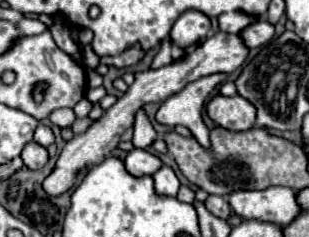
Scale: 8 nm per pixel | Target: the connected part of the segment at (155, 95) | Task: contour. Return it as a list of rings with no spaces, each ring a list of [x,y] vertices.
[[[215,33],[211,37],[207,37],[197,49],[193,49],[187,57],[183,57],[181,61],[175,61],[171,65],[165,65],[161,69],[155,71],[143,71],[143,73],[135,73],[135,83],[127,89],[127,93],[123,97],[117,99],[117,103],[113,107],[109,107],[101,119],[97,119],[85,133],[75,135],[71,141],[67,141],[67,145],[63,147],[57,165],[53,169],[53,173],[43,181],[43,187],[49,195],[61,195],[63,191],[67,191],[73,183],[75,183],[75,175],[89,167],[91,163],[95,163],[97,159],[107,157],[117,145],[119,139],[123,135],[125,129],[133,127],[135,123],[135,113],[145,105],[145,103],[161,103],[167,97],[171,97],[173,93],[181,91],[187,83],[205,77],[205,75],[213,75],[213,73],[233,73],[235,69],[239,69],[245,59],[249,55],[249,47],[245,45],[241,35],[231,35],[231,33]]]

